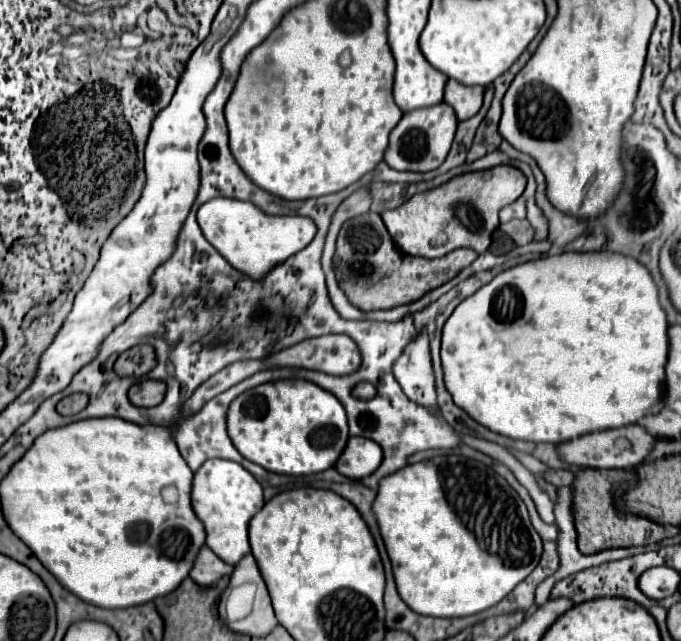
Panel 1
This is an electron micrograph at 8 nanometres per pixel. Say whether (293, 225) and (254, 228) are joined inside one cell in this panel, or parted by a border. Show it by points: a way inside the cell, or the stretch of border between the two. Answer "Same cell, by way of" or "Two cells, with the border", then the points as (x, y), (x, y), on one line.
Same cell, by way of (292, 226)

